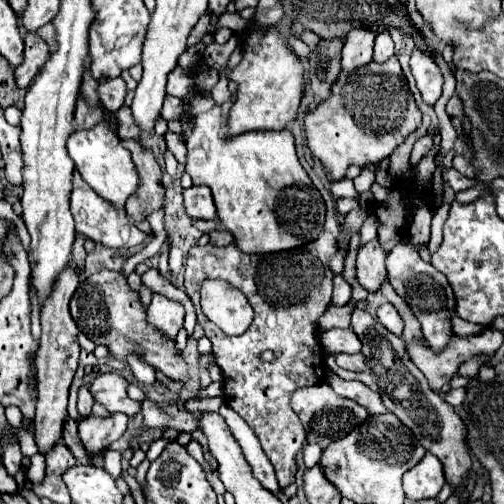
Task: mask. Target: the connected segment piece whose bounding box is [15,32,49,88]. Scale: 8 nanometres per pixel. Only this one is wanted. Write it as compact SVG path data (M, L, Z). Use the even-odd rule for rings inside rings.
M27 32L23 62L15 68L17 84L21 88L27 88L33 82L33 76L37 76L37 72L41 70L41 64L47 60L47 56L49 56L47 42L43 38L39 38L35 32Z

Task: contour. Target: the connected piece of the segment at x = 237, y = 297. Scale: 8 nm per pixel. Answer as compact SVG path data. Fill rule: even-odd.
M221 280L203 282L201 308L203 314L229 336L239 336L253 320L253 308L249 306L243 292Z

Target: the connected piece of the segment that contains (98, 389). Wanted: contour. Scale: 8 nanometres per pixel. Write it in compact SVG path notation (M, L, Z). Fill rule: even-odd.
M105 372L97 376L91 384L93 398L101 402L109 412L123 412L127 416L135 416L141 410L141 402L131 400L127 396L127 378L117 372Z

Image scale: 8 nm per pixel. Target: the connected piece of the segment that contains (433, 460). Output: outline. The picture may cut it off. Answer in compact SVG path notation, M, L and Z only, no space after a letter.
M429 452L423 456L423 460L417 466L413 466L403 476L403 490L405 496L411 500L435 498L443 488L443 484L445 484L443 466L439 464L439 458Z

